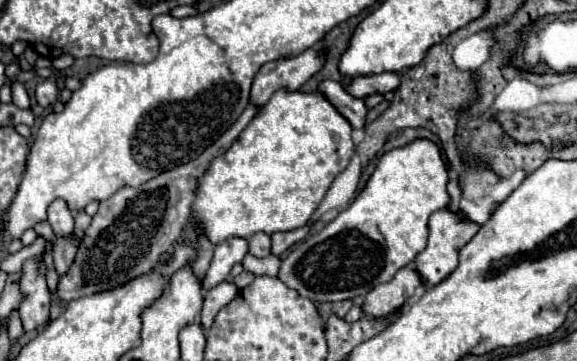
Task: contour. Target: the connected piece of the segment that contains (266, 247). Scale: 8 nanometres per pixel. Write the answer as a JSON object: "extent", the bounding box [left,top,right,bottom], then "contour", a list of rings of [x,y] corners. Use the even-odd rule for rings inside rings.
{"extent":[248,232,272,258],"contour":[[[258,232],[258,234],[252,234],[252,236],[248,238],[248,246],[250,246],[248,252],[250,252],[252,256],[264,258],[264,256],[268,256],[270,250],[272,250],[272,238],[270,238],[268,234],[264,234],[264,232]]]}

